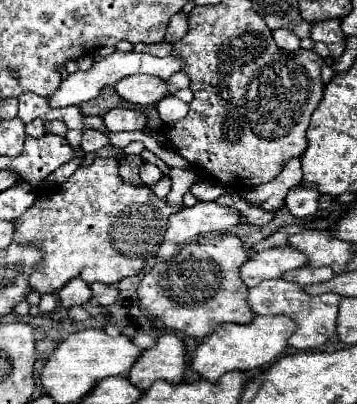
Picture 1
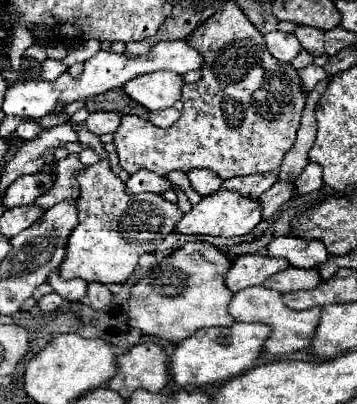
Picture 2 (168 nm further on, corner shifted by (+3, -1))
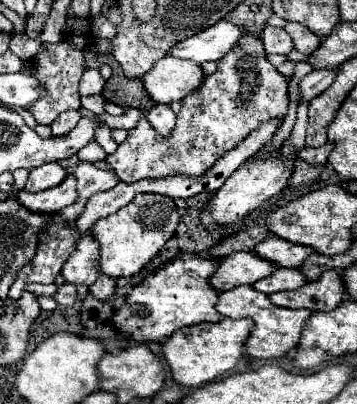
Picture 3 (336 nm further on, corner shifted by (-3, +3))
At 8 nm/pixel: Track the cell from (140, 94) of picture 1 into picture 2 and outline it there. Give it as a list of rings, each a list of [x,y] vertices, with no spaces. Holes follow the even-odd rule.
[[[157,70],[129,80],[123,90],[137,104],[147,110],[163,110],[173,106],[181,98],[183,80],[179,74],[169,70]]]

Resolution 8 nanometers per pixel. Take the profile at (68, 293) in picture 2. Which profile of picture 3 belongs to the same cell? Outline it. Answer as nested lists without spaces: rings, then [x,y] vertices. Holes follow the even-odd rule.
[[[85,234],[83,240],[79,240],[75,252],[67,258],[65,266],[61,268],[61,274],[65,282],[71,282],[75,286],[89,288],[97,276],[99,276],[99,242]]]

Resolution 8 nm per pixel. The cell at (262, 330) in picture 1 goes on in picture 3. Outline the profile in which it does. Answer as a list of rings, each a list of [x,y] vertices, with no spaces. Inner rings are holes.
[[[221,318],[215,324],[195,324],[175,330],[175,334],[171,334],[163,342],[163,356],[171,368],[173,380],[189,388],[197,388],[217,380],[219,376],[235,368],[237,362],[241,360],[249,332],[251,332],[251,320],[233,320],[233,318]]]

